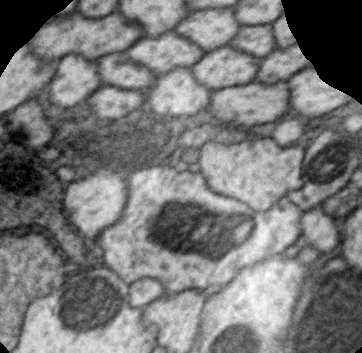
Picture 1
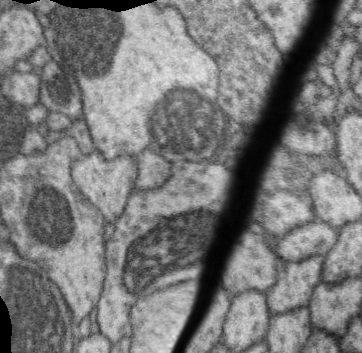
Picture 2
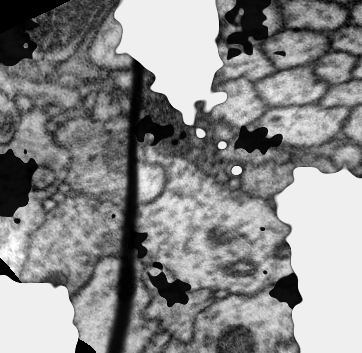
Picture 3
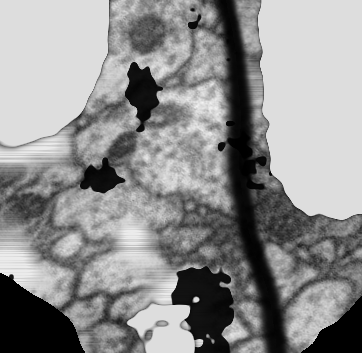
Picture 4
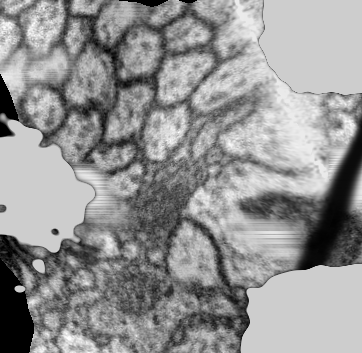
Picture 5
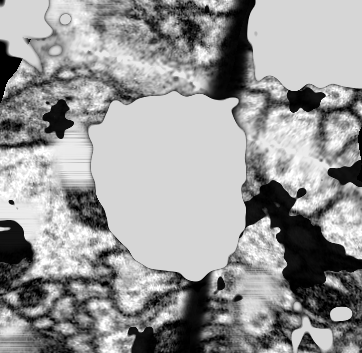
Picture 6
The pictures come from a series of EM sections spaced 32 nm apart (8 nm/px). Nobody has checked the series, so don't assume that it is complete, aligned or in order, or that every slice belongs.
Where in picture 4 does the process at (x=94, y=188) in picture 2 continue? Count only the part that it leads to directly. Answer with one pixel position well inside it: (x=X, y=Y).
(x=214, y=55)

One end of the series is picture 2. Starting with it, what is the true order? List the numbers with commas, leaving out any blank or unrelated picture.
2, 1, 5, 6, 3, 4

